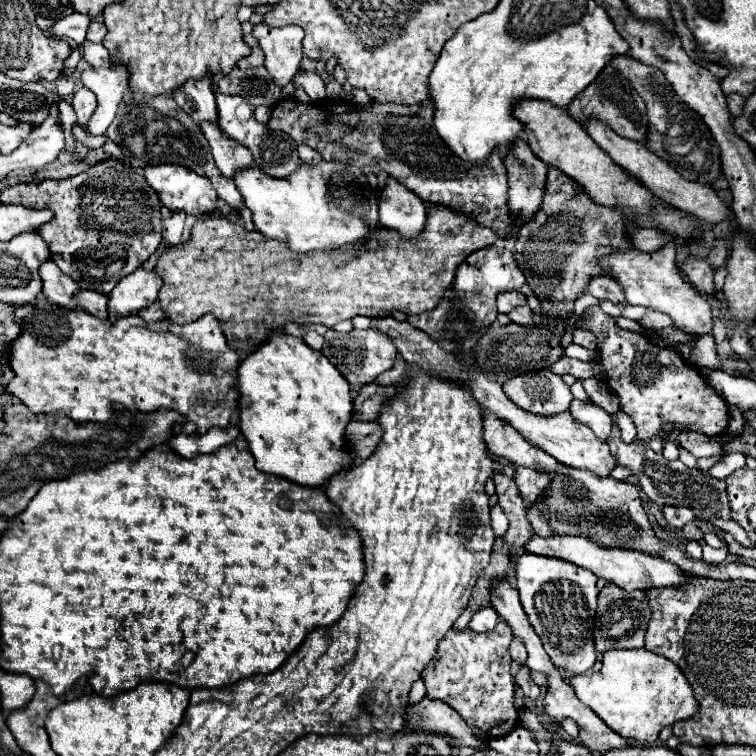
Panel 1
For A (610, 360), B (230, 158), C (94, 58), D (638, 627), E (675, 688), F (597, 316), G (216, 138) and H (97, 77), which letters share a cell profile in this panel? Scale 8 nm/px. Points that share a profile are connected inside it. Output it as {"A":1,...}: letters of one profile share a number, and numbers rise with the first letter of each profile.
{"A":1,"B":2,"C":3,"D":4,"E":5,"F":1,"G":2,"H":6}

